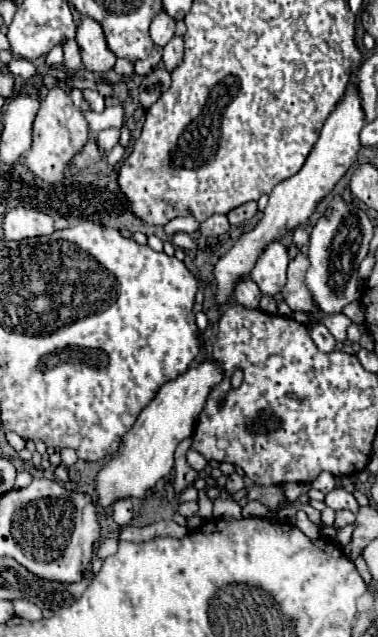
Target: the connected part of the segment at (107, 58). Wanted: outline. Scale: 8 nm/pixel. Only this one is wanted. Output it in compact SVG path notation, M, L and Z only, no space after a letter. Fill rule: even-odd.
M83 17L77 27L77 45L81 49L81 61L91 73L105 73L115 65L117 57L109 49L103 29L95 19Z

